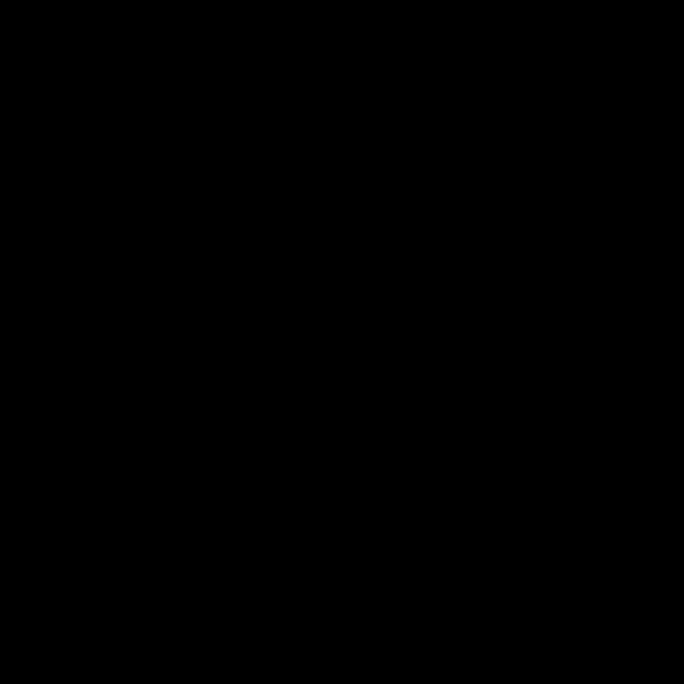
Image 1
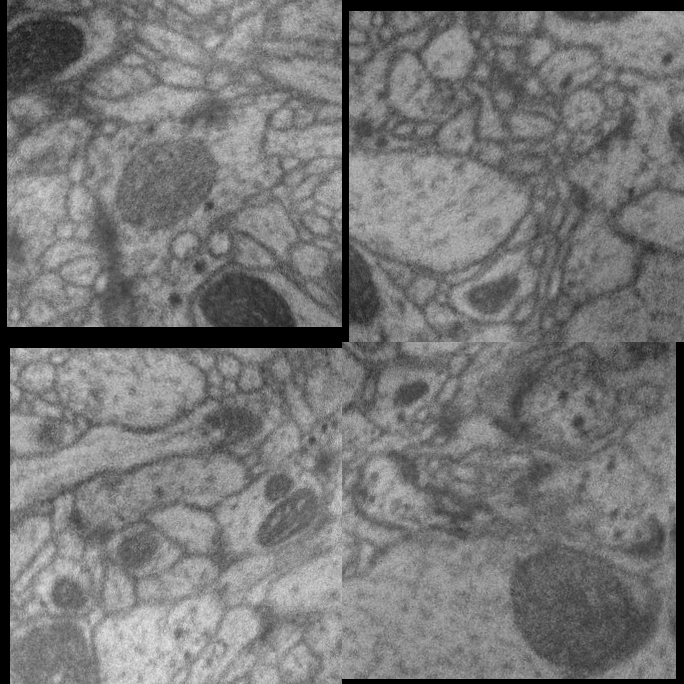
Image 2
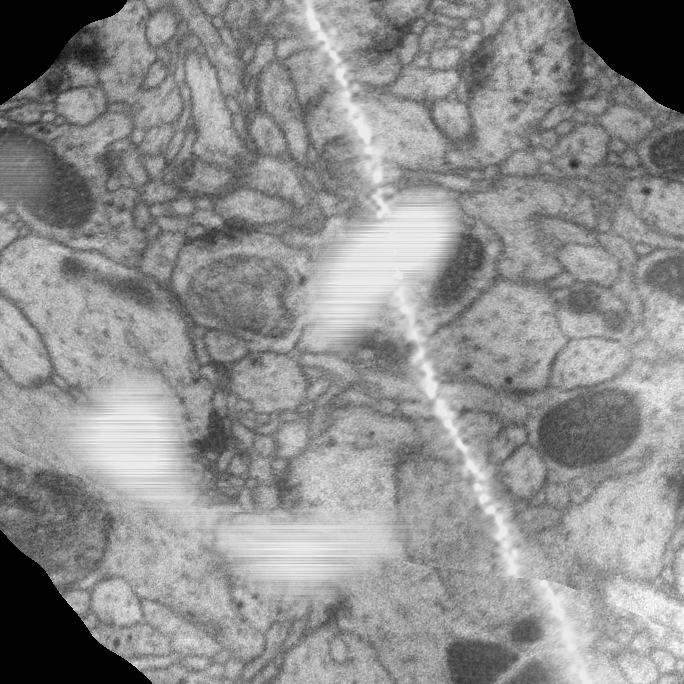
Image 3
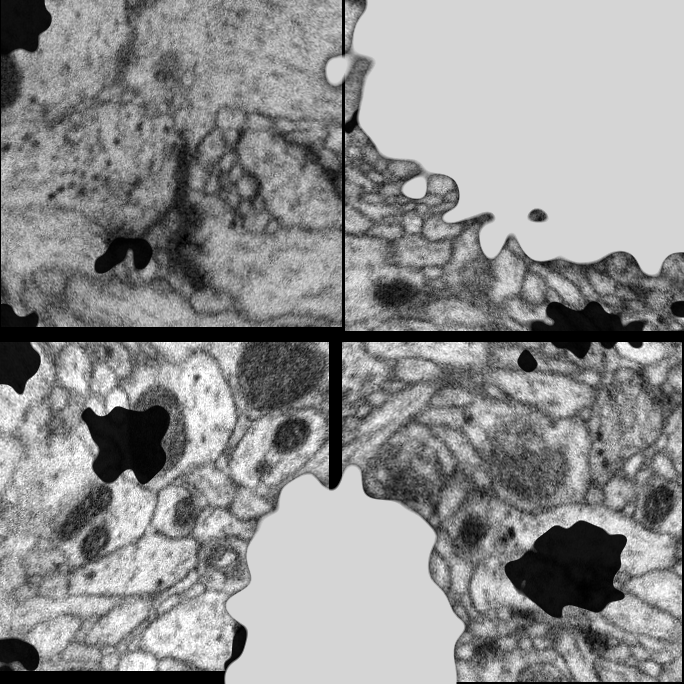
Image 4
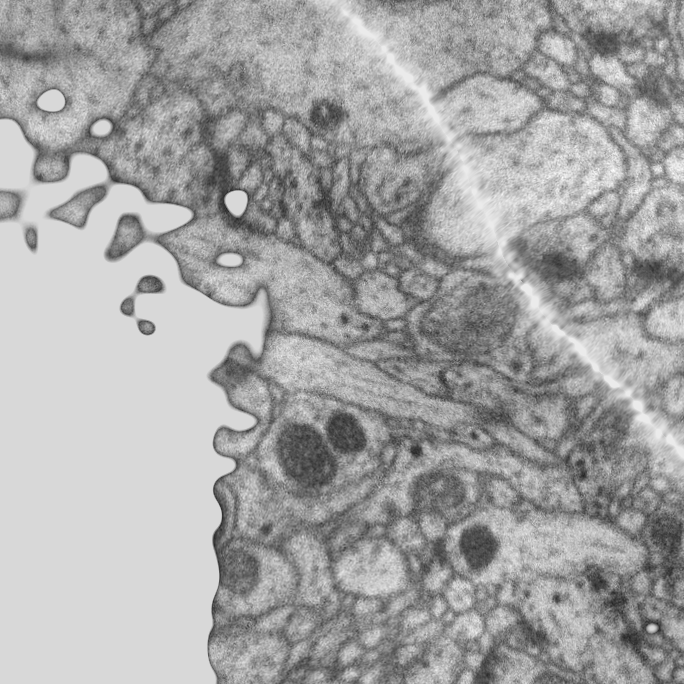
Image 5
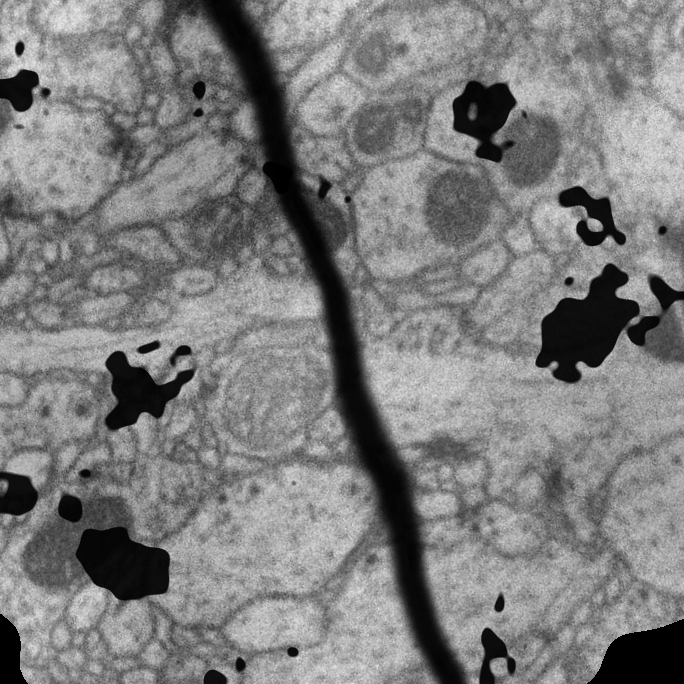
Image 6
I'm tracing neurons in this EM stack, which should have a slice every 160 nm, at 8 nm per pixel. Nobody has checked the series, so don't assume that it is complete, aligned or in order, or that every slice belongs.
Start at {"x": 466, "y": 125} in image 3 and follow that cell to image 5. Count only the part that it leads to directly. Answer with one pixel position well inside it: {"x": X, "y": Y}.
{"x": 374, "y": 568}

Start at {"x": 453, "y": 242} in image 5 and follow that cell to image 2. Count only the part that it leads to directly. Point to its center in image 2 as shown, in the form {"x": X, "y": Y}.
{"x": 423, "y": 210}

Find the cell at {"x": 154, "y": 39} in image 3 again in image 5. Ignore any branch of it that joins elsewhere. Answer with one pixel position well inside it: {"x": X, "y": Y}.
{"x": 678, "y": 394}

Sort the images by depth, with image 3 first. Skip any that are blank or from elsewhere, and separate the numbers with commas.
3, 6, 5, 4, 2

